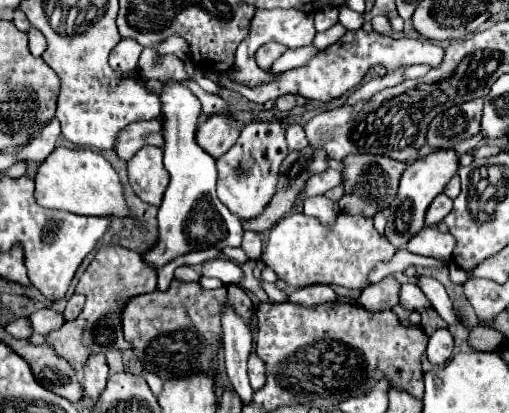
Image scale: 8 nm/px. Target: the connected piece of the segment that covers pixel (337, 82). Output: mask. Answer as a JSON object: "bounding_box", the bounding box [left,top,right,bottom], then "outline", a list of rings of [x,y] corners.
{"bounding_box":[220,29,445,103],"outline":[[[358,29],[358,31],[348,31],[338,43],[326,47],[324,51],[318,51],[306,65],[290,69],[268,83],[258,83],[254,87],[246,87],[228,77],[222,77],[220,87],[238,91],[248,101],[254,101],[254,103],[266,103],[268,99],[278,99],[280,95],[288,95],[288,93],[328,103],[332,99],[342,97],[344,93],[352,91],[354,87],[358,87],[364,81],[368,69],[374,65],[384,65],[388,71],[394,71],[398,67],[408,67],[412,63],[428,63],[428,65],[436,67],[440,63],[440,59],[444,58],[445,52],[442,50],[442,47],[424,43],[420,39],[408,39],[408,37],[406,39],[390,39],[390,37],[378,35],[376,31],[366,33],[366,31]]]}

